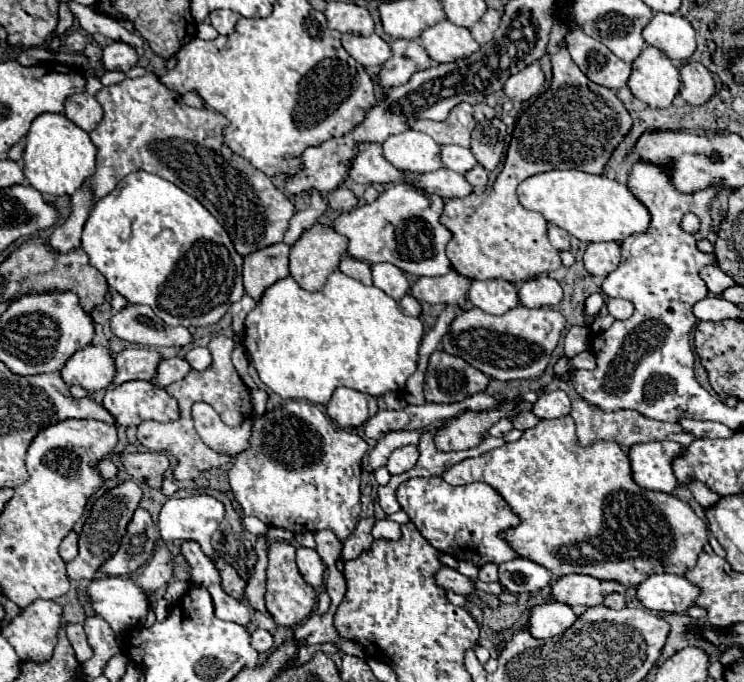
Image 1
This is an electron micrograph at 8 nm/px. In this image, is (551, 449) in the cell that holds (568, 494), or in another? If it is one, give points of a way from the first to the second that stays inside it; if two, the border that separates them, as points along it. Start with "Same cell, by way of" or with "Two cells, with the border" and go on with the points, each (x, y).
Same cell, by way of (554, 472)

